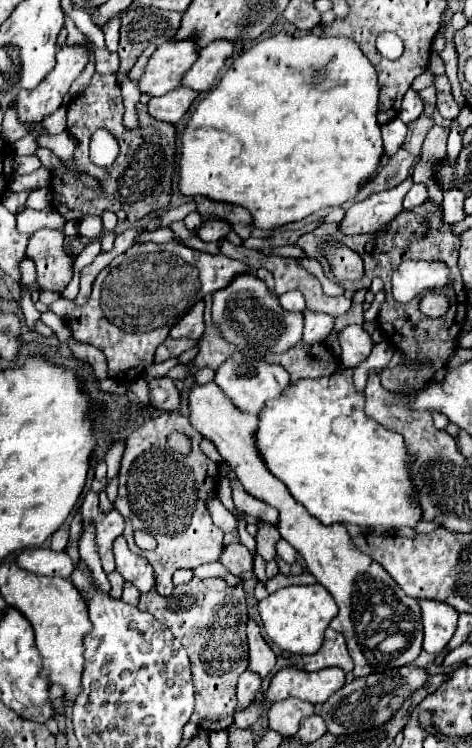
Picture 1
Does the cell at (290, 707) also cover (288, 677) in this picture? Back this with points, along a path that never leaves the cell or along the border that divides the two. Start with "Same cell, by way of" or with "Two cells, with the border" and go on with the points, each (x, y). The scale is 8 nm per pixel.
Two cells, with the border (273, 704), (277, 703), (279, 700), (284, 700), (288, 697), (295, 697), (300, 698), (301, 700), (306, 700), (307, 702), (314, 704), (317, 708)

